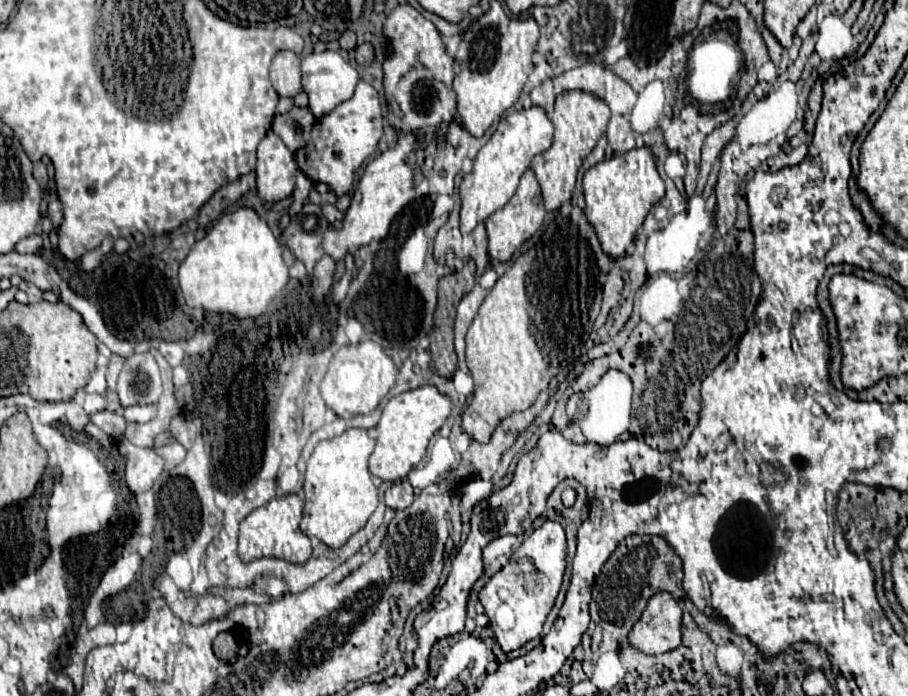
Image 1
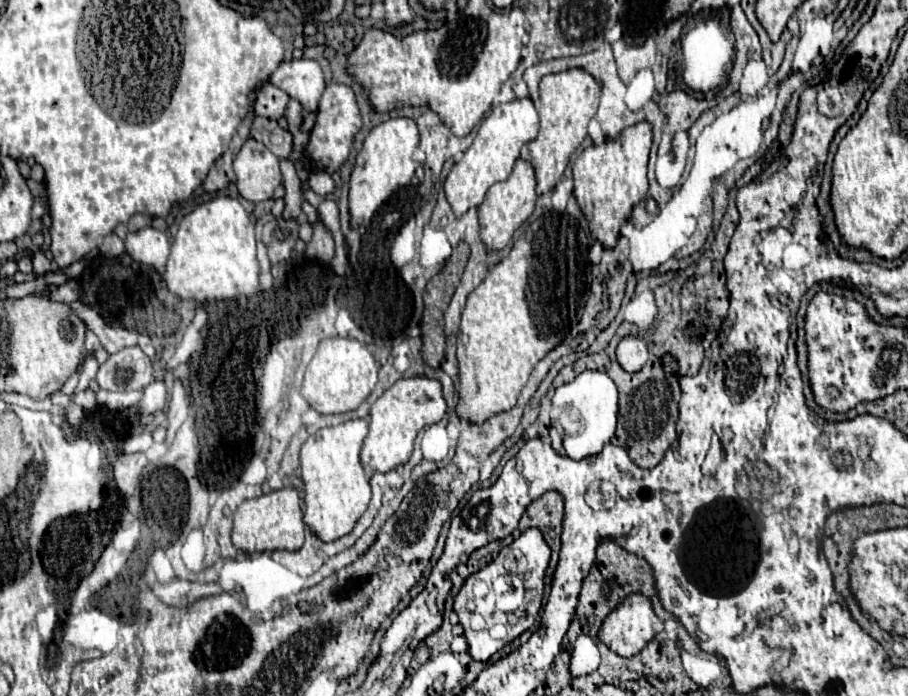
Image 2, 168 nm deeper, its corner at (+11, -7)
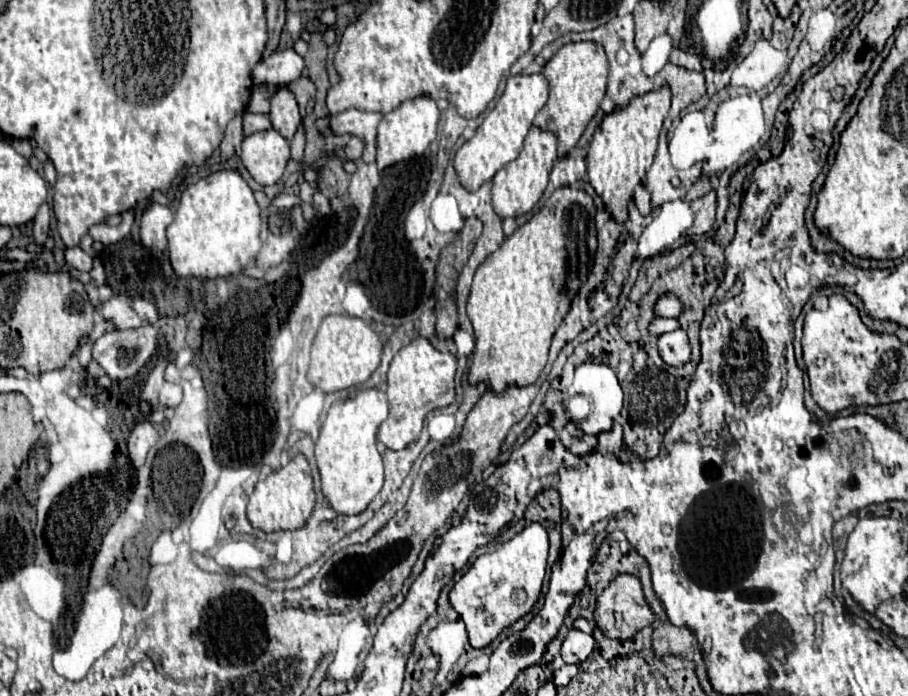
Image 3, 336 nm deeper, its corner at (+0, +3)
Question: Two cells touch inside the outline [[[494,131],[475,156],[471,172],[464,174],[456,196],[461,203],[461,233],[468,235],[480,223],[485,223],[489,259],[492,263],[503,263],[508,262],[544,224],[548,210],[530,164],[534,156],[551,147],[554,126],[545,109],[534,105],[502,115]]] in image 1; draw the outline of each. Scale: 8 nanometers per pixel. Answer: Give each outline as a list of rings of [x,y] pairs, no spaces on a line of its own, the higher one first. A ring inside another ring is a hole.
[[[535,105],[526,110],[502,115],[494,131],[487,144],[483,145],[475,156],[471,172],[464,174],[459,193],[456,195],[461,203],[460,230],[464,235],[470,234],[495,210],[507,204],[519,187],[521,175],[530,169],[533,157],[550,148],[554,136],[550,117],[545,113],[545,109]]]
[[[532,169],[521,175],[519,187],[515,195],[503,208],[498,208],[484,220],[488,234],[488,255],[492,263],[508,262],[518,249],[531,236],[536,235],[542,228],[548,210],[544,206],[541,187]]]

